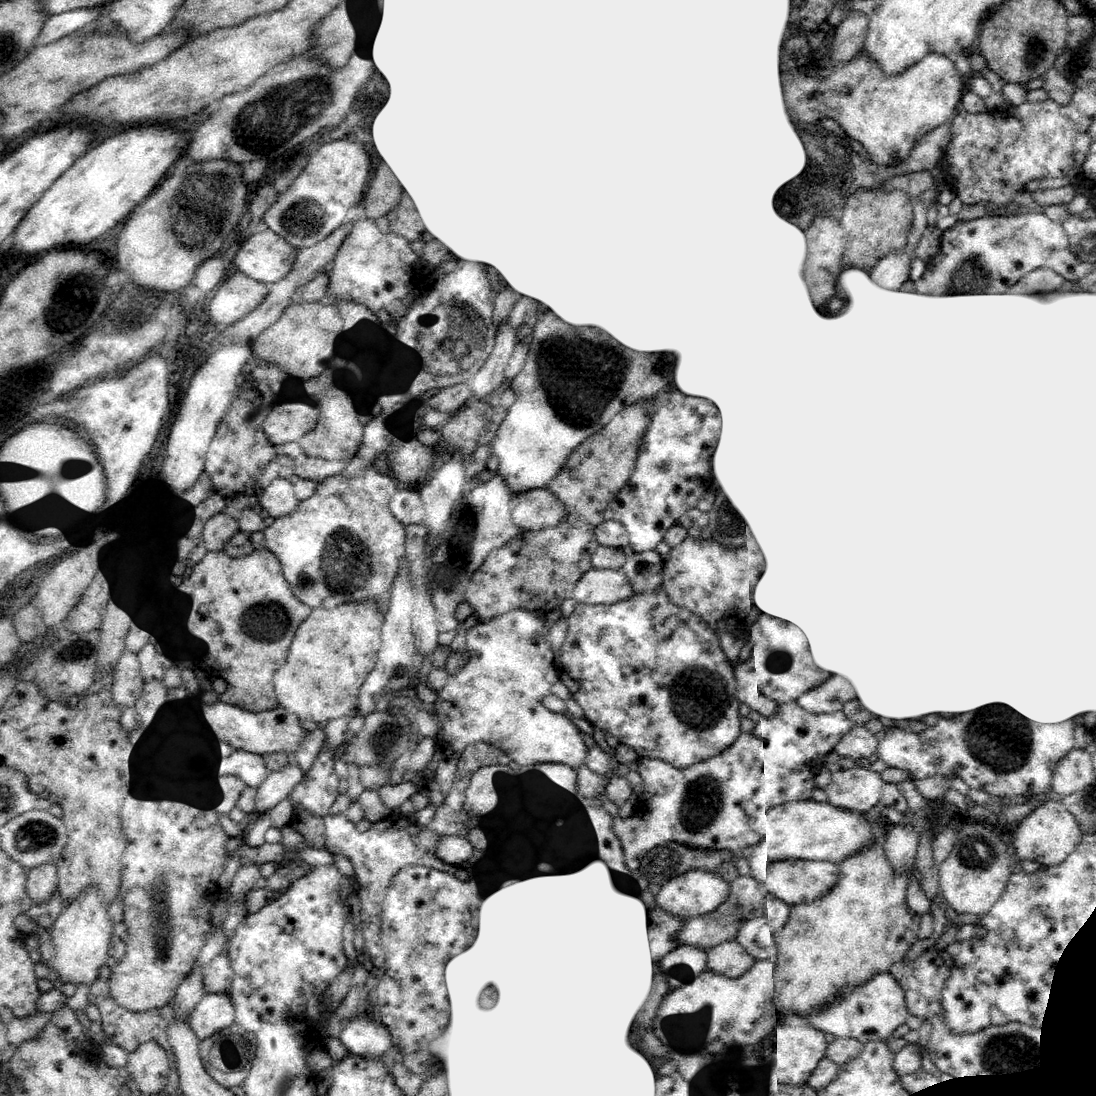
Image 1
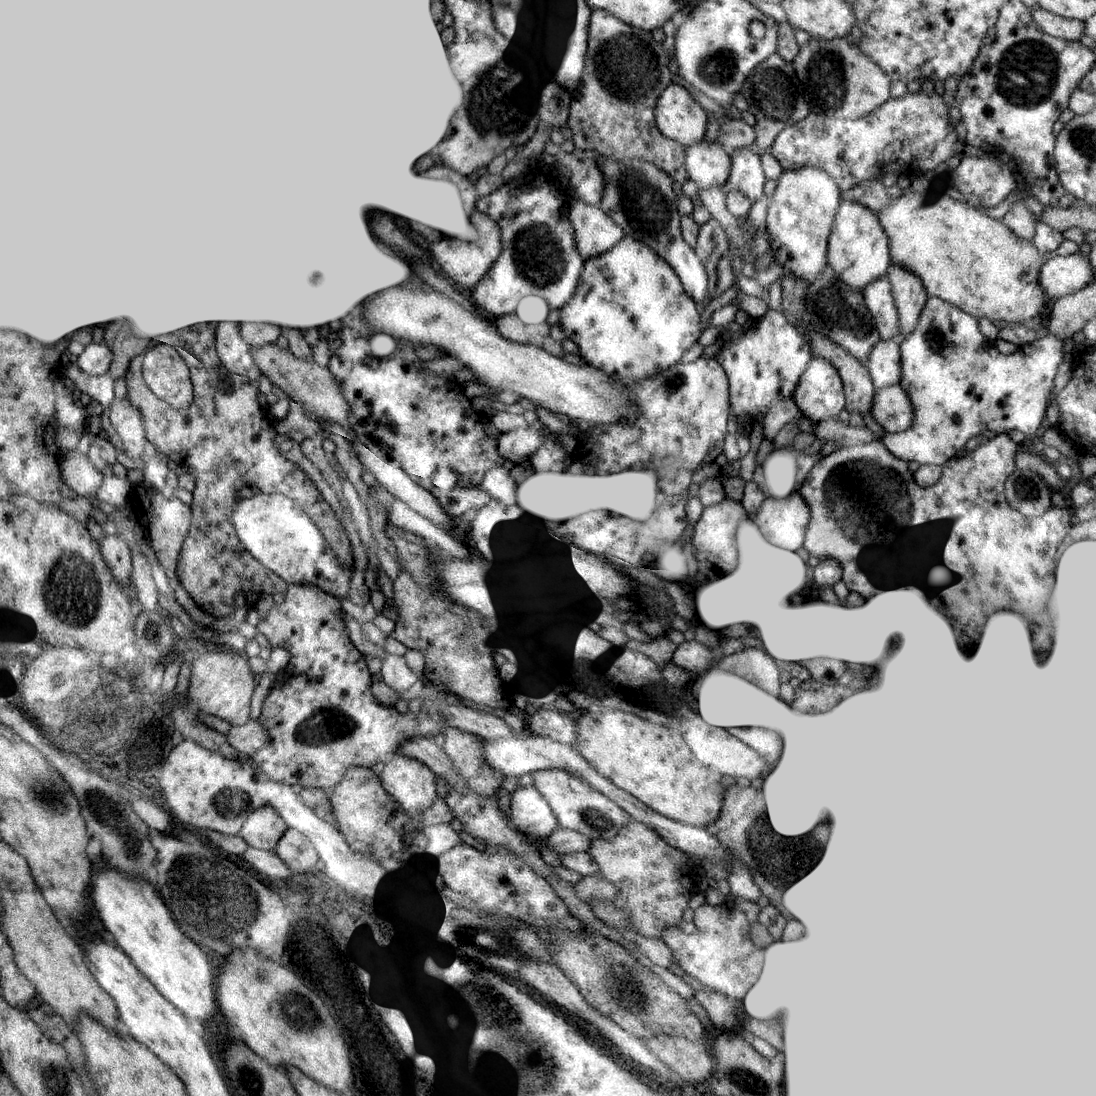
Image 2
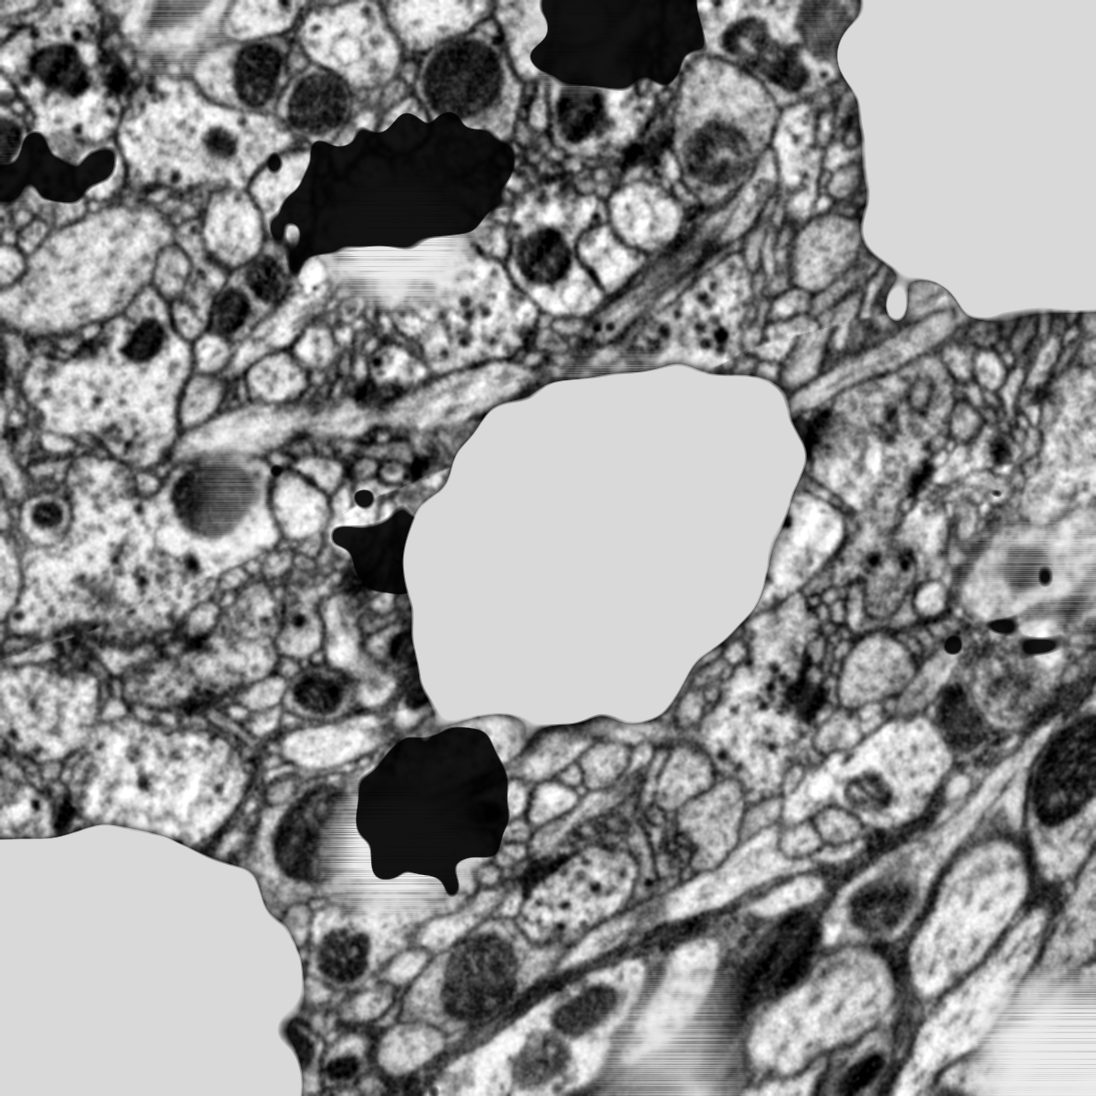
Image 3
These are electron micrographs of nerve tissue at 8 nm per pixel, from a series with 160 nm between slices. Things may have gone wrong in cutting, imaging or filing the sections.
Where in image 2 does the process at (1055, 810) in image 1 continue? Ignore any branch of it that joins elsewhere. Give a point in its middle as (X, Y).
(811, 7)

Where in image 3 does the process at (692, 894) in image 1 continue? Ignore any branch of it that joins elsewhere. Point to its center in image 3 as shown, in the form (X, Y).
(277, 379)

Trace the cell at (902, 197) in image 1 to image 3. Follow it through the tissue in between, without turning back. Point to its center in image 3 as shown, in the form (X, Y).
(822, 250)

